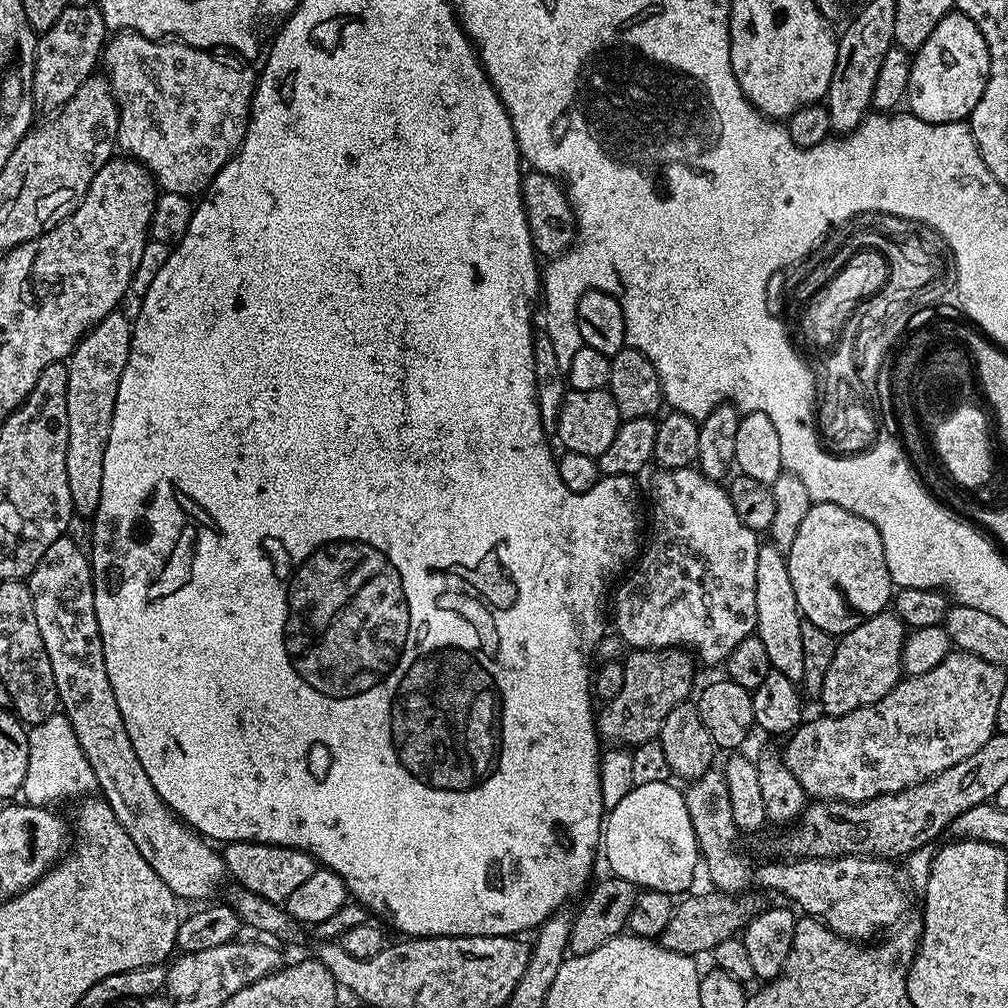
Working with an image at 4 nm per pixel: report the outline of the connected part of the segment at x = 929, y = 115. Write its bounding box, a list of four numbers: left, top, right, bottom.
[906,10,990,124]

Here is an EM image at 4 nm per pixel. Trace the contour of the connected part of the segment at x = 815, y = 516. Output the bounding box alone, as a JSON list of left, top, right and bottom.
[786,503,894,634]

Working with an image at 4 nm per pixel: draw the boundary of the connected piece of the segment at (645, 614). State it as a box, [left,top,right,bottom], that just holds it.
[615,466,761,664]

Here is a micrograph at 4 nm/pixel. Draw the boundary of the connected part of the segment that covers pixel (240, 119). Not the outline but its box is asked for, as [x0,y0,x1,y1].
[102,30,254,198]

